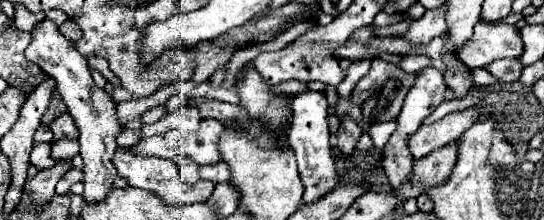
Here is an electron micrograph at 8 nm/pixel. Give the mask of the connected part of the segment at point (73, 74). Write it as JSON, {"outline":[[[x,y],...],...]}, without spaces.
{"outline":[[[41,20],[39,26],[35,26],[35,30],[31,30],[31,44],[25,50],[25,58],[33,64],[37,64],[45,74],[53,76],[57,80],[57,92],[61,94],[69,114],[73,116],[81,136],[79,136],[79,144],[81,144],[81,158],[83,158],[83,184],[85,184],[85,192],[83,192],[83,200],[87,204],[101,204],[107,198],[107,192],[111,192],[113,180],[117,178],[117,170],[111,164],[111,156],[115,154],[115,136],[121,132],[121,126],[117,122],[117,114],[115,114],[115,102],[111,100],[111,96],[97,88],[91,72],[89,72],[89,64],[87,58],[81,56],[75,48],[75,44],[71,40],[67,40],[55,22],[51,20]]]}

